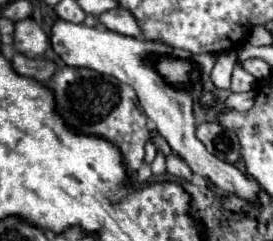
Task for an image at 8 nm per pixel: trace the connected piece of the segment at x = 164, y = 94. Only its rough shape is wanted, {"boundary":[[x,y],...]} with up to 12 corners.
{"boundary":[[57,18],[71,68],[133,86],[193,174],[257,202],[257,182],[209,154],[193,104],[213,54]]}

